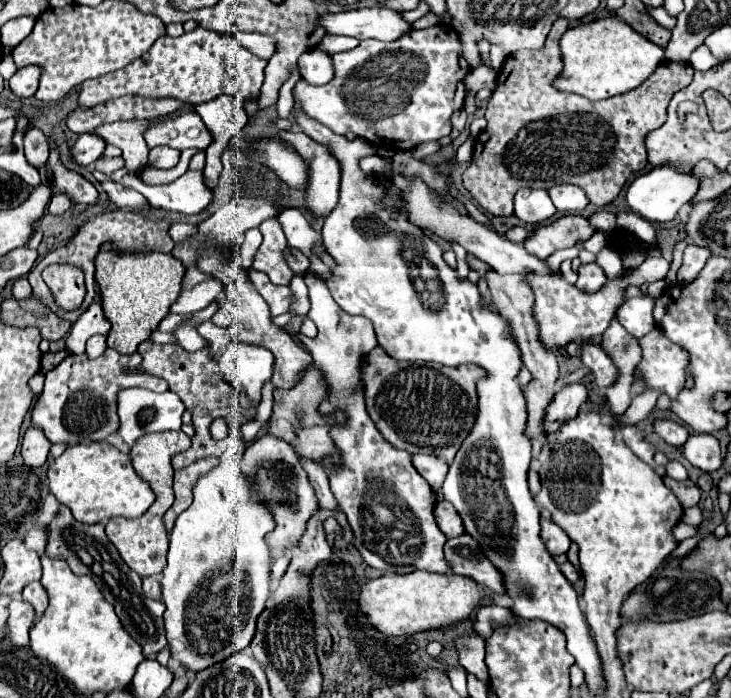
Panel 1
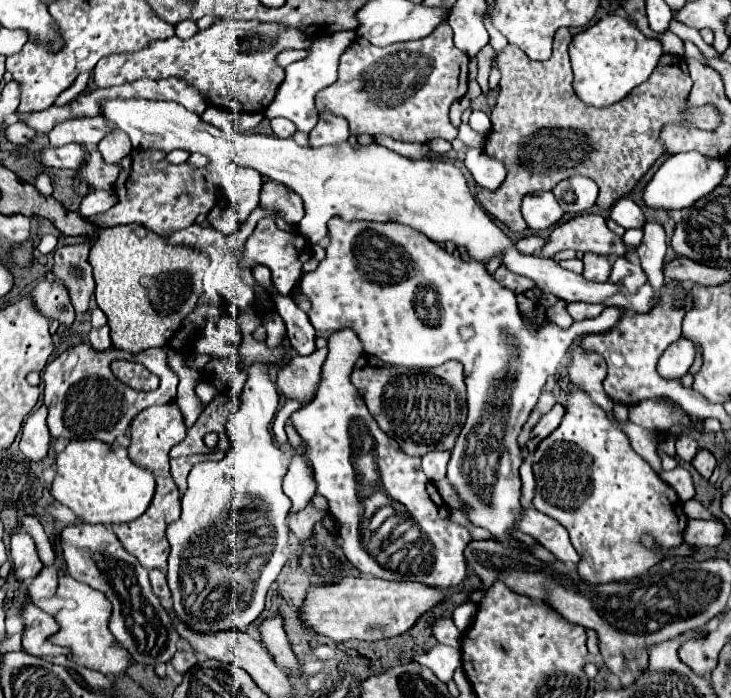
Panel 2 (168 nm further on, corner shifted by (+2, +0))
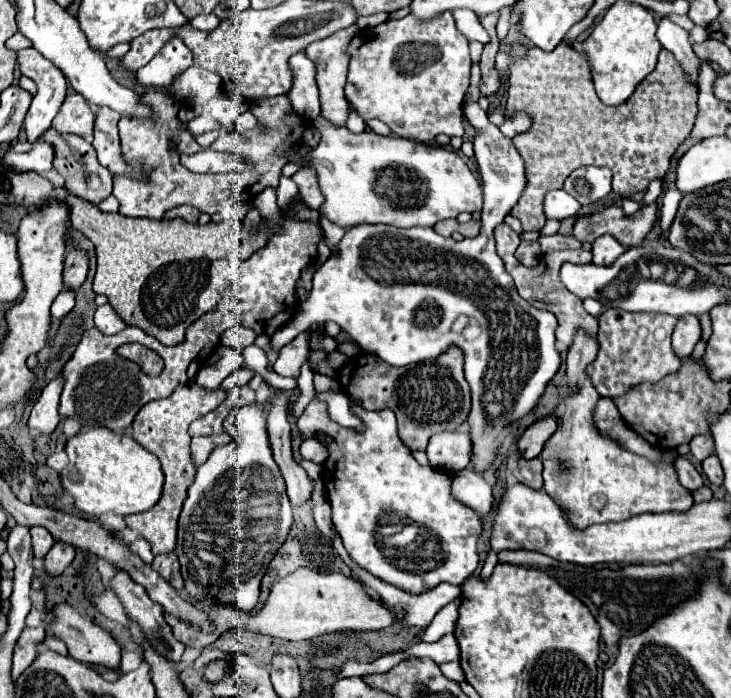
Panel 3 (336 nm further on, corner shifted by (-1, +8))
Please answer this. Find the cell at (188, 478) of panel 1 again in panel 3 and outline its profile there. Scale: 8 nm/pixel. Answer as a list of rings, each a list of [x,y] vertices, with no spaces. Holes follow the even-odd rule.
[[[222,432],[222,434],[214,434],[214,436],[196,436],[192,440],[192,458],[194,458],[194,464],[204,464],[210,456],[210,452],[216,448],[216,446],[224,446],[230,442],[230,434],[228,432]]]

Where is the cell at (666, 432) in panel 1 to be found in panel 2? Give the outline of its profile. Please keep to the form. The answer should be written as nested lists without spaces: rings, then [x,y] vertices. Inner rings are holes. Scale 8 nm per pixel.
[[[683,434],[683,436],[677,436],[675,440],[675,450],[677,450],[677,456],[685,462],[691,462],[691,458],[697,454],[699,450],[699,444],[693,440],[693,436],[689,434]]]

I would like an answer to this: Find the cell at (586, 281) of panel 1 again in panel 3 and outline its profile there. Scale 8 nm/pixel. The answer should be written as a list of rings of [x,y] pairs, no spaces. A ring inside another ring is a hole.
[[[604,234],[600,236],[596,242],[594,242],[594,248],[592,248],[592,254],[594,254],[594,264],[612,264],[622,252],[626,250],[626,246],[622,246],[614,236],[610,234]]]

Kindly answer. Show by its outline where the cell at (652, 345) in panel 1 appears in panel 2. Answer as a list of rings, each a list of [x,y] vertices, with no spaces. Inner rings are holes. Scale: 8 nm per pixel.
[[[679,338],[661,354],[657,362],[657,372],[667,380],[679,380],[689,372],[693,358],[695,358],[693,342]]]

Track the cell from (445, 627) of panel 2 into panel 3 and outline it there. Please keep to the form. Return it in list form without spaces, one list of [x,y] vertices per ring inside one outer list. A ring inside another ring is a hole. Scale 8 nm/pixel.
[[[350,562],[350,568],[362,582],[366,582],[376,592],[380,592],[382,602],[386,602],[386,606],[402,612],[400,622],[406,628],[412,628],[412,626],[426,628],[440,608],[444,608],[446,604],[450,604],[452,600],[456,600],[460,596],[460,586],[452,586],[446,582],[438,584],[436,588],[432,588],[424,594],[408,594],[408,592],[394,588],[392,584],[386,584],[386,582],[374,578],[366,570],[358,568],[354,562]]]

